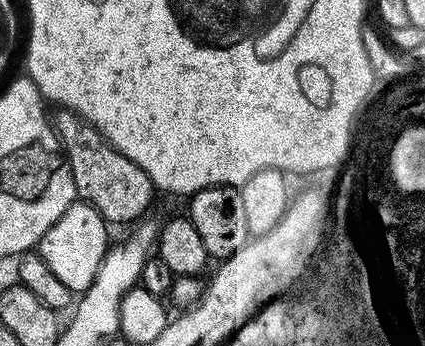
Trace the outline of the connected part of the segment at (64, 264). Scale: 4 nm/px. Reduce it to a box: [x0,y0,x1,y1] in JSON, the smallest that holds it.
[37,201,109,293]

